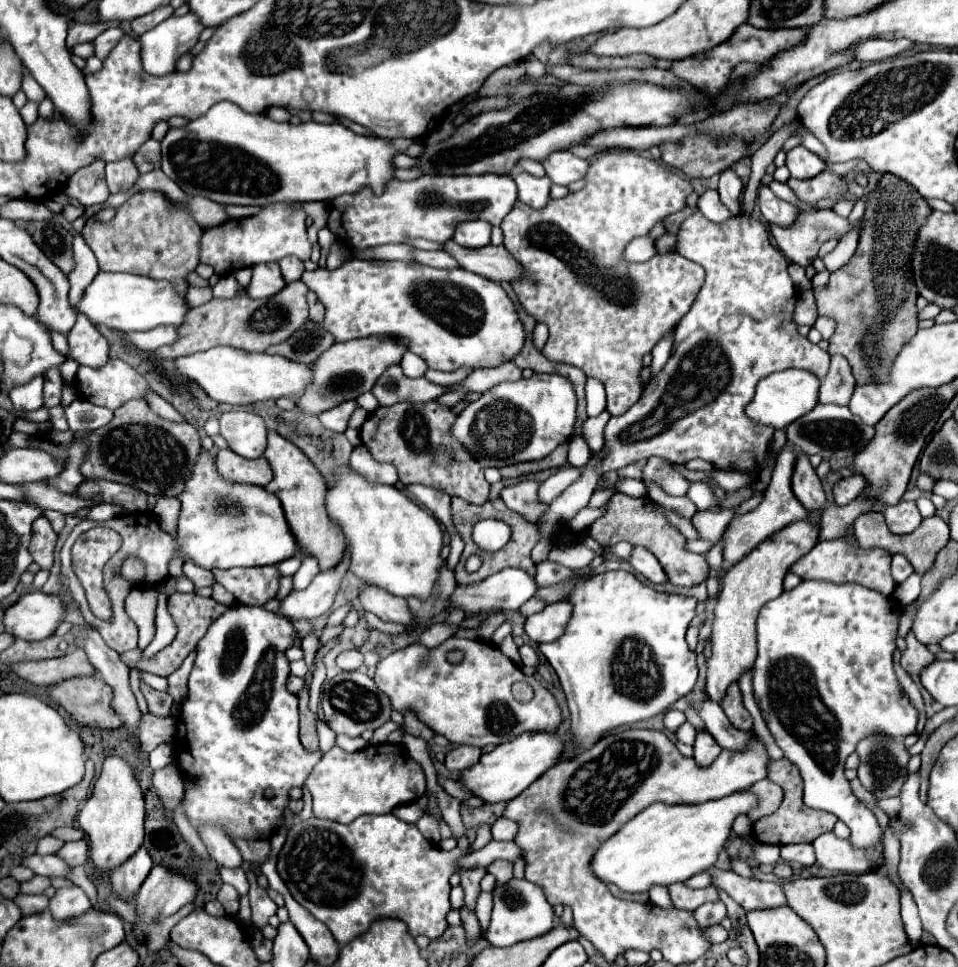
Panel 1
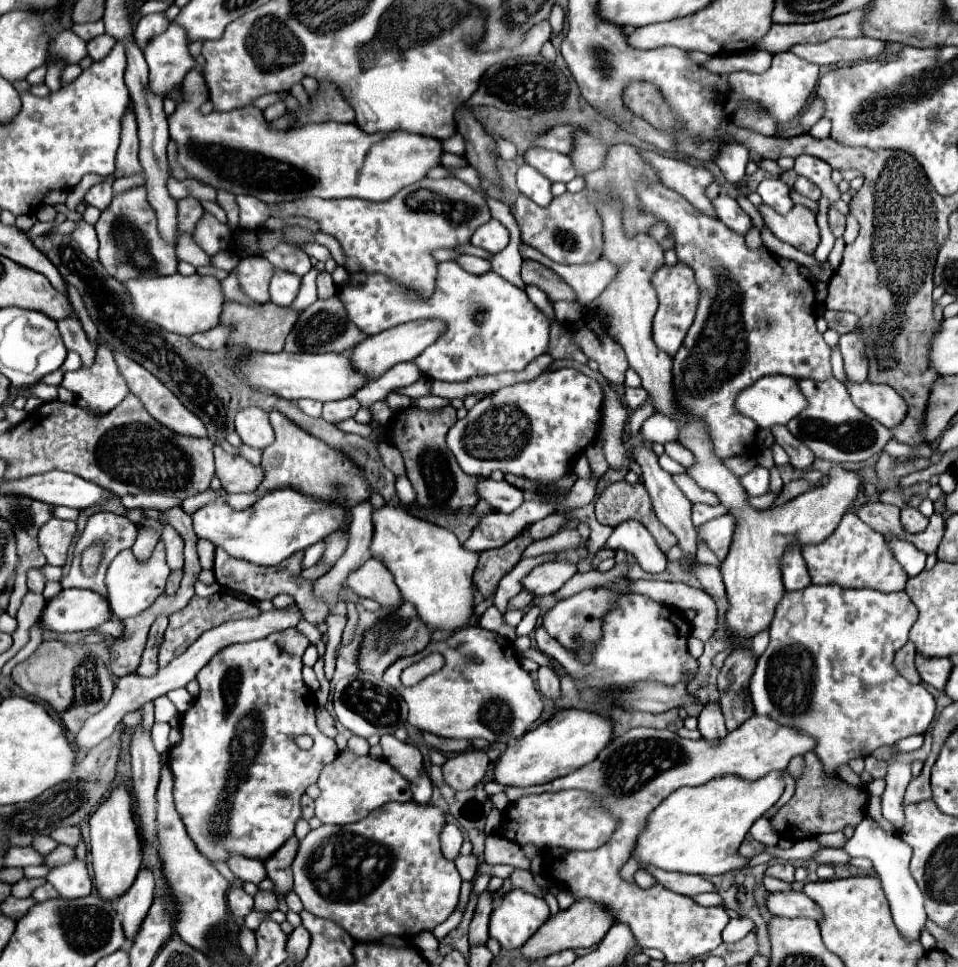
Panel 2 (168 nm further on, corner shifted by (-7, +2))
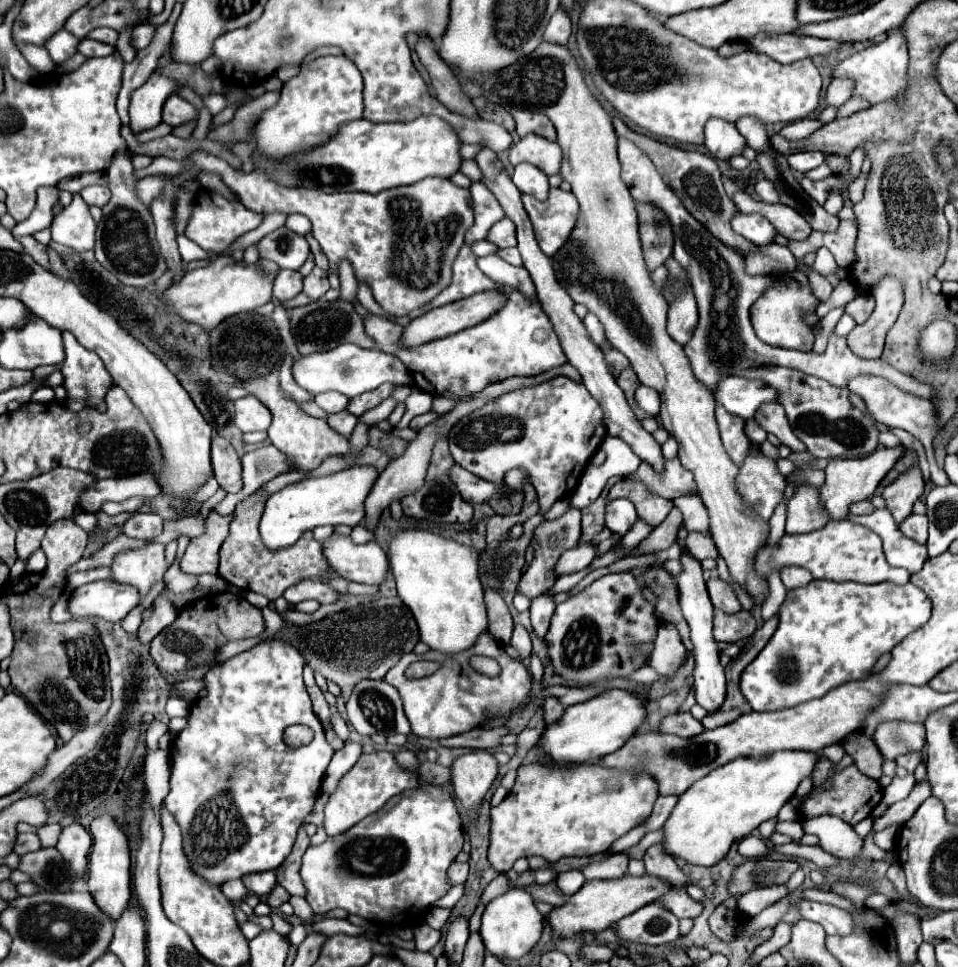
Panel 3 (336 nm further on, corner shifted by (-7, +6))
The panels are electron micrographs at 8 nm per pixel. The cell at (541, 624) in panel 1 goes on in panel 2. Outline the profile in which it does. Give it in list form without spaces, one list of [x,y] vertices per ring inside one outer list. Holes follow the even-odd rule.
[[[599,587],[597,589],[587,589],[583,593],[577,593],[577,595],[569,597],[569,599],[559,601],[553,609],[549,609],[543,615],[541,625],[565,649],[573,649],[577,653],[589,651],[593,641],[597,641],[601,637],[601,617],[613,607],[617,595],[619,593],[615,593],[615,591],[607,591],[607,589],[599,589]]]

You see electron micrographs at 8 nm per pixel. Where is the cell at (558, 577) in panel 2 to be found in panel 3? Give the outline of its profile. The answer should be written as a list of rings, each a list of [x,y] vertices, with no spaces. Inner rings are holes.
[[[581,543],[573,549],[567,549],[561,559],[557,561],[557,575],[567,575],[567,573],[577,573],[581,569],[585,569],[595,557],[597,557],[599,549],[595,543]]]

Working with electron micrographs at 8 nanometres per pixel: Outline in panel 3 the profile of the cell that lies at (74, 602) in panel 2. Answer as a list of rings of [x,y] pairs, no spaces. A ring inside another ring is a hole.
[[[95,581],[77,587],[71,593],[69,609],[75,619],[95,615],[111,623],[125,619],[125,615],[139,605],[141,597],[133,585],[115,581]]]

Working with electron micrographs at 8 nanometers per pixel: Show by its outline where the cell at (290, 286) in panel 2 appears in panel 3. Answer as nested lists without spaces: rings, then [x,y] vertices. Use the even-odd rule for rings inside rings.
[[[281,269],[275,277],[273,283],[273,297],[283,303],[289,301],[293,297],[297,297],[303,289],[303,277],[299,271],[291,271],[291,269]]]

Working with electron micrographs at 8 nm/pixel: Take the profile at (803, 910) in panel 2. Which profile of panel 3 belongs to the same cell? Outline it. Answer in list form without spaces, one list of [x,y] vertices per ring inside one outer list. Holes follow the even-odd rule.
[[[803,899],[799,903],[799,909],[801,909],[803,919],[819,923],[827,931],[827,935],[841,935],[841,937],[845,937],[845,935],[853,933],[853,929],[855,929],[851,913],[847,913],[843,909],[837,909],[833,905],[825,905],[825,903]]]

